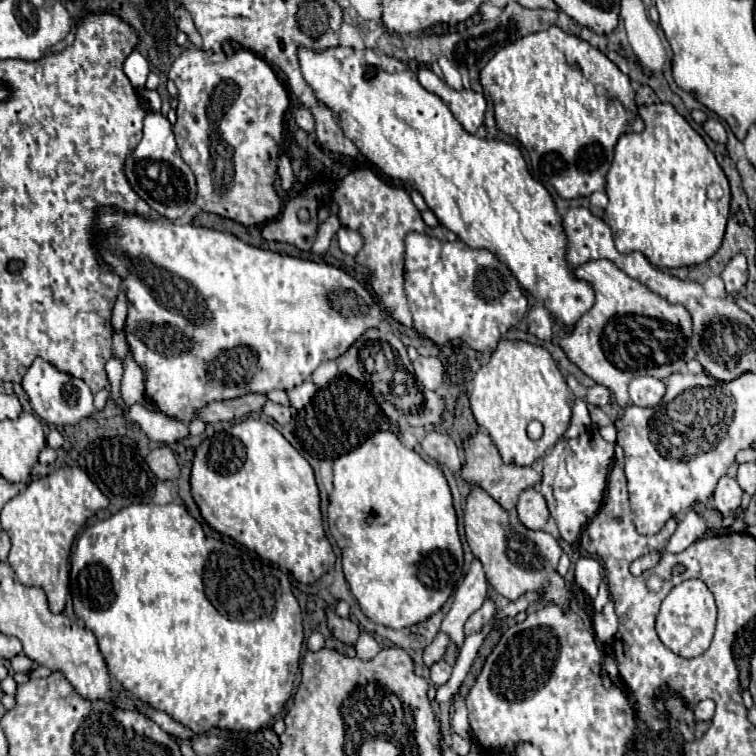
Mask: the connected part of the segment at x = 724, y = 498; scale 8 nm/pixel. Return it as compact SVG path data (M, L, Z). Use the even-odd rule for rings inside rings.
M728 474L722 476L716 484L716 490L714 490L714 506L724 514L728 516L732 510L736 510L740 506L740 500L742 500L742 488L738 486L736 478L730 478Z

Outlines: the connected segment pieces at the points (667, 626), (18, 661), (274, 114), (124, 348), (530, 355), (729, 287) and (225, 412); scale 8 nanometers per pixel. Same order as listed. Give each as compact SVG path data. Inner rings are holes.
M686 580L680 586L672 588L670 594L664 598L658 618L656 618L656 630L658 630L660 640L672 652L684 658L700 656L710 646L712 636L714 636L714 624L716 624L714 596L702 580Z
M24 652L20 656L14 656L10 662L12 662L14 672L26 672L28 674L32 670L32 660Z
M188 48L188 50L184 50L184 52L174 60L168 78L170 78L170 80L176 84L176 88L178 88L178 108L176 108L178 120L176 120L176 124L172 126L172 130L174 130L174 136L176 136L176 142L178 142L178 148L180 148L180 154L182 154L184 162L190 166L190 170L192 170L194 176L196 176L196 186L198 186L196 206L200 206L204 212L212 212L212 214L230 218L230 220L240 222L240 224L244 224L244 226L266 224L266 222L272 222L274 218L278 218L280 208L282 208L282 202L280 202L280 196L278 196L276 190L274 190L274 180L276 180L277 174L280 142L282 142L282 136L284 136L284 114L286 114L286 110L290 108L290 98L288 98L286 86L276 78L274 70L272 70L260 56L256 56L252 50L244 50L244 48L242 48L242 50L226 56L224 52L204 52L204 50L198 50L198 48Z
M124 332L114 334L114 338L112 338L112 350L114 350L114 356L126 358L126 354L128 354L128 344L126 344L126 340L124 340Z
M502 340L472 380L470 408L478 426L490 434L506 464L532 466L566 432L572 414L572 394L546 348L530 342ZM532 420L544 426L540 440L530 440L526 434L526 426Z
M736 254L724 268L722 280L726 284L726 292L734 294L740 292L748 280L748 266L746 266L746 256Z
M246 394L234 400L222 400L222 402L210 402L206 408L198 412L198 418L204 422L220 422L220 420L238 420L252 412L258 412L266 404L264 394Z

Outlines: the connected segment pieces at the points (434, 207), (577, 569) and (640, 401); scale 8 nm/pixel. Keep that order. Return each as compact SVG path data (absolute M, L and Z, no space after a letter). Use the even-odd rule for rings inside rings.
M300 46L298 60L300 72L314 90L316 100L334 112L344 136L356 144L369 162L385 175L408 180L424 196L428 208L438 216L440 224L452 230L470 248L490 250L510 268L518 284L550 310L558 326L570 330L576 320L592 308L592 286L586 280L576 278L574 270L566 262L568 240L564 236L562 218L556 212L552 194L530 176L518 146L468 134L452 116L450 108L436 94L424 90L416 74L392 56L378 56L368 48L357 50L336 46L314 52ZM366 70L372 70L370 78L366 78Z
M580 557L574 564L574 578L590 600L594 600L602 580L602 566L594 558Z
M638 376L630 382L630 400L634 406L656 406L664 392L664 382L652 376Z

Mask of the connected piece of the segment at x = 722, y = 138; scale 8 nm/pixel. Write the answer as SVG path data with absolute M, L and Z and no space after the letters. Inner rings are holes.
M712 118L706 120L704 130L706 130L706 134L708 134L712 140L716 140L716 142L720 142L720 144L726 144L726 128L722 126L720 120L712 120Z

